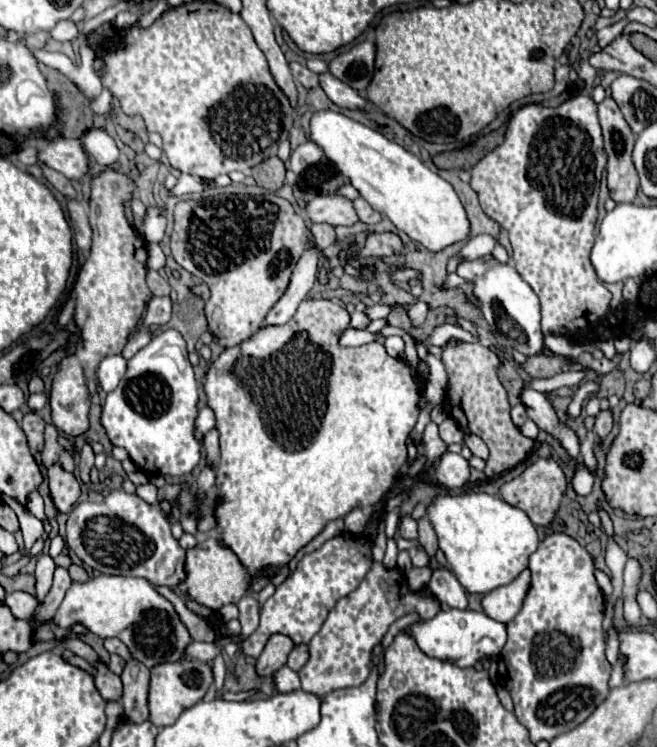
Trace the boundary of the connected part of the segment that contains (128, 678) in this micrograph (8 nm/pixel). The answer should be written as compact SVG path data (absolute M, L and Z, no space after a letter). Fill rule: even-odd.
M132 659L126 663L122 675L124 683L124 715L132 723L142 723L148 719L148 683L150 683L150 669L144 667L140 661Z

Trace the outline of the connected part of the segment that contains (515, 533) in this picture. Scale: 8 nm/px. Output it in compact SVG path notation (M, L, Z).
M488 493L436 495L426 509L442 553L452 573L468 593L488 593L500 585L508 585L528 567L528 557L536 551L540 539L528 515Z

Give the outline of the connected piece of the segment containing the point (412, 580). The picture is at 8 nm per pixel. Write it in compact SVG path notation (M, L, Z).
M424 567L424 569L410 569L406 573L406 579L408 579L408 587L412 587L412 591L422 591L426 589L428 585L428 579L430 579L430 569Z

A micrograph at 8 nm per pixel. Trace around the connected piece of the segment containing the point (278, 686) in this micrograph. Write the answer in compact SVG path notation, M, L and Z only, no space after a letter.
M282 667L276 675L274 675L274 689L278 693L290 693L290 691L298 691L300 689L300 679L296 675L296 671L292 671L290 667Z

